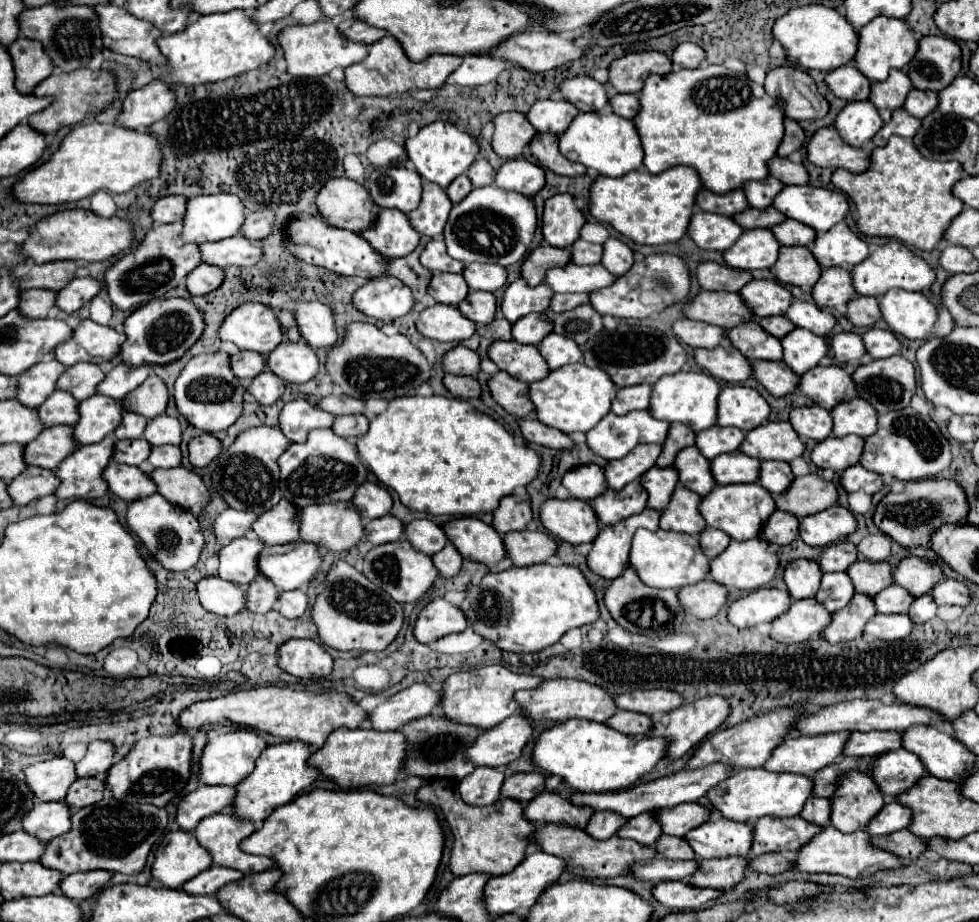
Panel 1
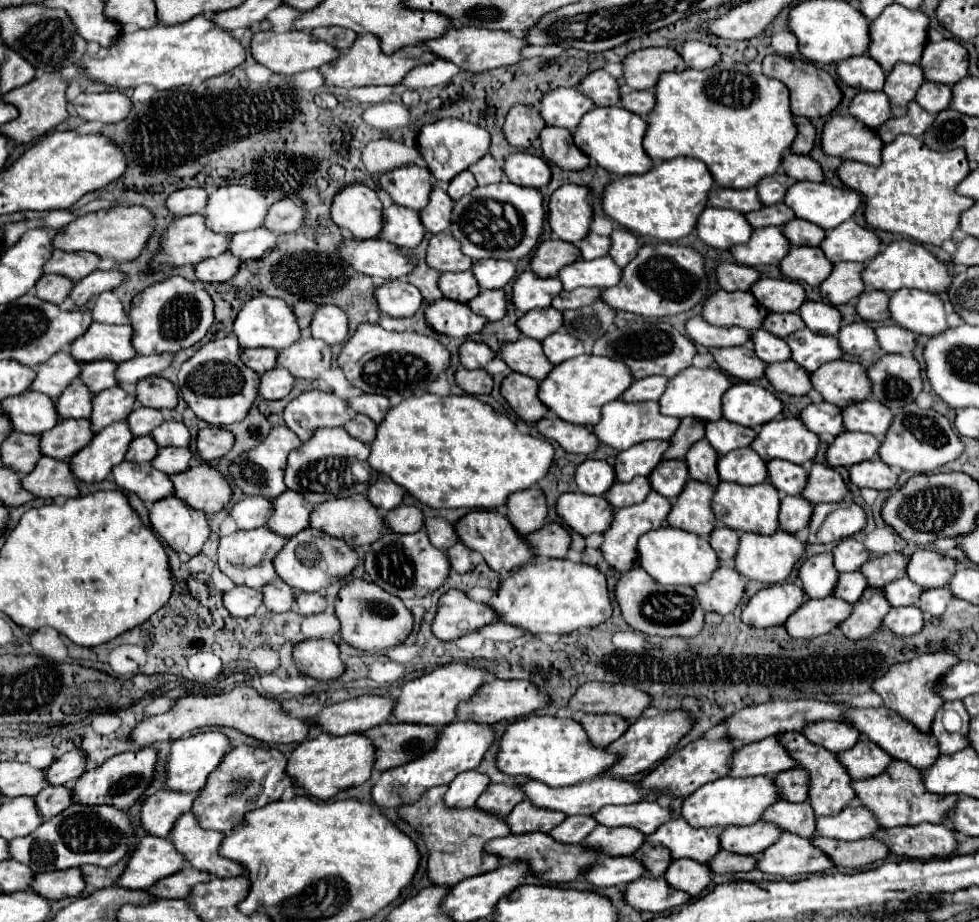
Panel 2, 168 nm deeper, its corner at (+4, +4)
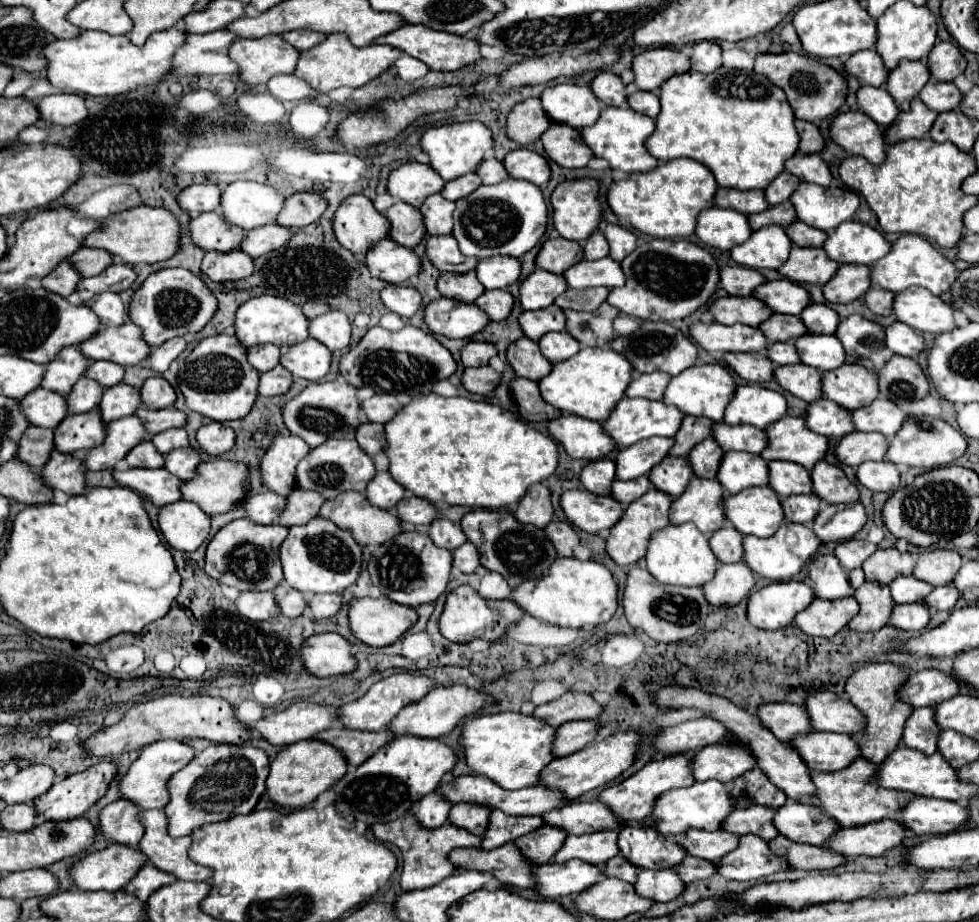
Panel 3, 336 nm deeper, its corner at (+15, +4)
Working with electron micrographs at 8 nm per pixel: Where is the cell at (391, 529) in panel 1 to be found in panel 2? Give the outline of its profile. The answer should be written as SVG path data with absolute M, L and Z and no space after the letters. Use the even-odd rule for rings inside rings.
M398 506L394 510L390 510L384 516L384 522L390 526L392 532L398 534L410 534L410 532L418 532L424 528L424 514L418 506Z

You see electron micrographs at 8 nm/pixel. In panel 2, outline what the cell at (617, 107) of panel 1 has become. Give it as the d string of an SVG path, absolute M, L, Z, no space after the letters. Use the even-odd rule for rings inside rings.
M648 90L648 92L630 92L630 94L622 96L622 104L630 112L634 112L634 114L644 118L646 114L650 114L654 110L656 94L652 90Z

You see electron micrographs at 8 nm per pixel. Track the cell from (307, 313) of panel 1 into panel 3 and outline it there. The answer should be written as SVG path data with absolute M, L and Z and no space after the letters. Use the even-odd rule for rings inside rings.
M329 310L309 322L309 336L325 344L329 350L341 350L351 340L351 324L339 310Z

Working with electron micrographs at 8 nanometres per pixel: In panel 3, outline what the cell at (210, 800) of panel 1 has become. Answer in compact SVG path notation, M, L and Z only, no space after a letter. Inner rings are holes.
M117 800L105 806L99 816L103 834L113 842L137 846L137 842L141 842L141 834L145 832L139 822L141 812L143 810L135 806L135 802L127 802L127 800Z

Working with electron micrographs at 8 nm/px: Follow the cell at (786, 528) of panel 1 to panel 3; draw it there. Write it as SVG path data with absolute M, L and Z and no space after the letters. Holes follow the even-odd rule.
M803 494L803 496L789 496L781 502L783 506L783 514L785 514L785 522L795 522L795 524L809 524L819 506L821 500L815 494Z

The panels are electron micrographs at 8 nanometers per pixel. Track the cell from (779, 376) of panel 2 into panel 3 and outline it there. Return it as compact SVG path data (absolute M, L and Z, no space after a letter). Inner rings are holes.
M801 362L779 366L775 368L773 376L783 390L805 402L813 402L821 396L821 372L813 370L811 366L805 366Z

